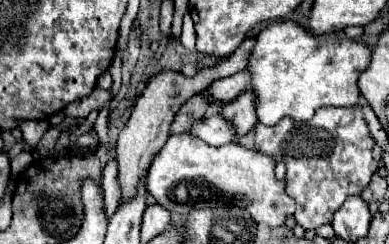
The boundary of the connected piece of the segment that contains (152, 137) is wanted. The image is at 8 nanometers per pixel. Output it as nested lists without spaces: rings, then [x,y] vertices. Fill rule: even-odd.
[[[249,36],[241,42],[241,46],[233,52],[233,56],[229,56],[227,60],[219,62],[217,66],[213,68],[203,68],[199,74],[195,74],[193,78],[187,78],[183,76],[181,72],[173,72],[169,68],[165,70],[159,70],[145,86],[143,94],[137,98],[137,104],[131,112],[131,118],[129,122],[123,126],[123,130],[119,132],[119,140],[115,144],[115,150],[117,150],[117,162],[119,162],[119,182],[121,182],[121,190],[123,190],[123,198],[131,198],[133,196],[133,190],[137,186],[137,182],[145,176],[145,170],[149,168],[155,152],[161,150],[161,146],[167,142],[169,138],[169,126],[175,118],[175,114],[179,112],[181,104],[185,104],[191,96],[203,92],[209,82],[213,80],[219,80],[219,78],[225,78],[225,76],[231,76],[235,72],[241,72],[247,68],[247,62],[249,62],[249,56],[253,52],[253,46],[255,46],[255,36]]]

